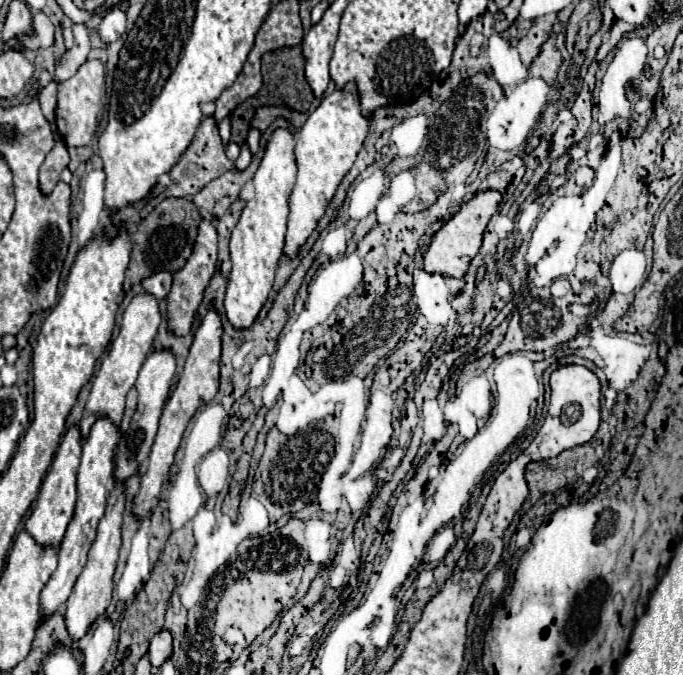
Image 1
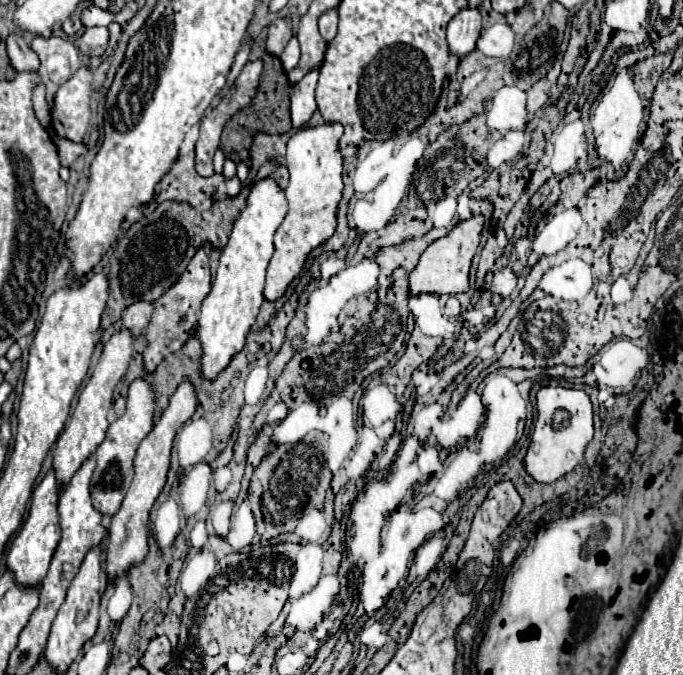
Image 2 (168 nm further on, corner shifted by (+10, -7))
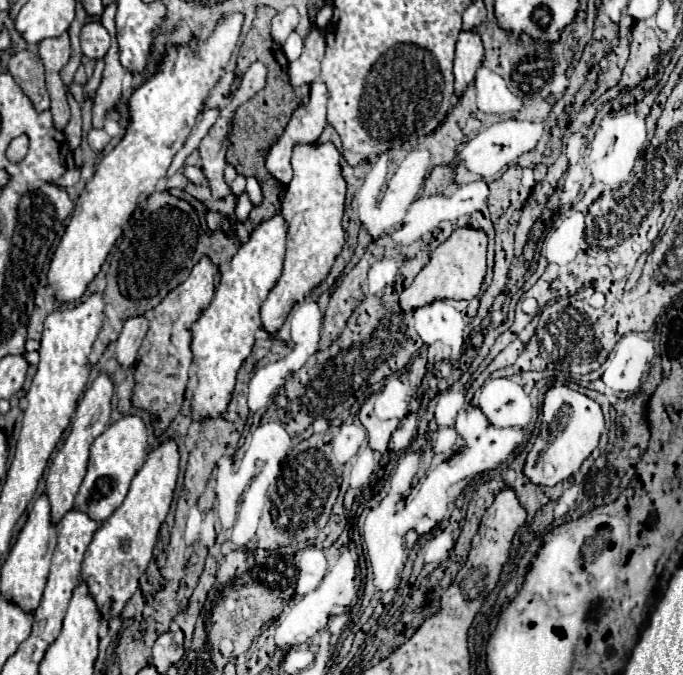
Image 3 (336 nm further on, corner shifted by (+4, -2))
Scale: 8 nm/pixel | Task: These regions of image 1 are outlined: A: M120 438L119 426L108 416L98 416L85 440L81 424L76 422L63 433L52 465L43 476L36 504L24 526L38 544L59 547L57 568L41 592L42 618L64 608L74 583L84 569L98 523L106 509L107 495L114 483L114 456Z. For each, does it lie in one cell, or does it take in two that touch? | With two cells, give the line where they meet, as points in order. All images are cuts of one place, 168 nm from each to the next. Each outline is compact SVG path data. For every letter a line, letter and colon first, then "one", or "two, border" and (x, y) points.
A: two, border (84, 440), (76, 471), (74, 511), (59, 546)

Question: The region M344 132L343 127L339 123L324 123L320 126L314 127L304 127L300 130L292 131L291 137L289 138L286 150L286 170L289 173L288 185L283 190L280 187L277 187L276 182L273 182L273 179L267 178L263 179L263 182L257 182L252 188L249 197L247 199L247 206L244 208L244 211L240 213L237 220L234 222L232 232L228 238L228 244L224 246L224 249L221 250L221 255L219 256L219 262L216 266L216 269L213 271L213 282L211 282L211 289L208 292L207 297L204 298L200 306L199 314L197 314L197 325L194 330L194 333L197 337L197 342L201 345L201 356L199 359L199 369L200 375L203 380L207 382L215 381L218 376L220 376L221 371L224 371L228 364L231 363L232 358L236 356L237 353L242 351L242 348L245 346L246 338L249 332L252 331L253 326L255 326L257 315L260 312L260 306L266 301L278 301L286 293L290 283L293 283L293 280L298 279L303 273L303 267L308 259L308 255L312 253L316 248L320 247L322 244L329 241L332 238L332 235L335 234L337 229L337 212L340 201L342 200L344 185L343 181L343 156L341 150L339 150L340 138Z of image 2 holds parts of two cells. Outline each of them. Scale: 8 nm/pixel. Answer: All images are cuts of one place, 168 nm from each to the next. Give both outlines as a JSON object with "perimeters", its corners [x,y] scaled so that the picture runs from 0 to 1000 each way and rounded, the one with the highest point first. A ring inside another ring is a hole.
{"perimeters":[[[[474,182],[428,194],[419,222],[419,252],[423,256],[417,277],[422,314],[404,341],[400,381],[388,412],[387,443],[407,446],[419,434],[425,419],[444,404],[451,378],[482,357],[493,339],[493,314],[501,296],[502,231],[496,222],[504,196],[496,182]]],[[[385,265],[369,279],[362,305],[343,329],[334,361],[324,370],[321,388],[312,401],[312,418],[288,465],[284,493],[294,511],[293,556],[303,566],[315,564],[340,530],[354,520],[365,492],[373,483],[381,453],[387,449],[387,425],[392,393],[403,370],[400,354],[413,330],[422,299],[417,281],[400,265]]]]}

